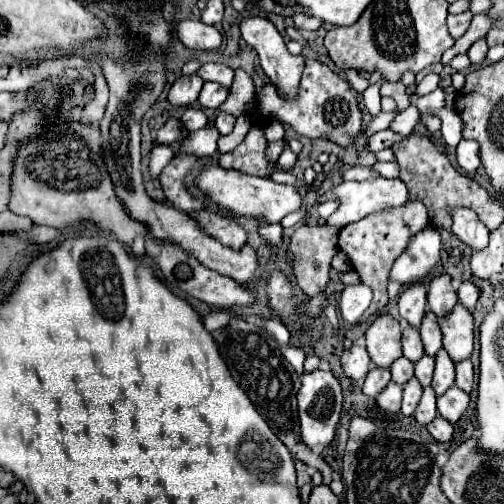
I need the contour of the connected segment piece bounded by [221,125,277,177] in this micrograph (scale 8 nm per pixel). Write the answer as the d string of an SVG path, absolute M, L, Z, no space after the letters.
M253 125L245 139L231 151L221 155L221 167L225 169L237 169L247 175L259 175L267 177L269 171L275 171L275 163L269 163L265 159L265 141L263 141L263 129L259 125Z

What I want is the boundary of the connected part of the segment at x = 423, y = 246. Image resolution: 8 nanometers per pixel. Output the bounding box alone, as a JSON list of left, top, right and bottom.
[389,227,441,285]

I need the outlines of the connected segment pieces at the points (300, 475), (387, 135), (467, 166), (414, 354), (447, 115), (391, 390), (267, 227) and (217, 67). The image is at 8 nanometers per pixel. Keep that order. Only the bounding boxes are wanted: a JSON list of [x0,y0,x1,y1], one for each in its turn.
[[295,459,311,499],[366,129,404,153],[457,139,479,175],[403,327,425,363],[437,109,465,147],[377,383,403,413],[259,221,283,247],[195,63,233,89]]

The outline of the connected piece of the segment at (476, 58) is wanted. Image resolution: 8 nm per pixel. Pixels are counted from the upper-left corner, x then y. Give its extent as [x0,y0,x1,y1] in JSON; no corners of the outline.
[467,37,489,65]

